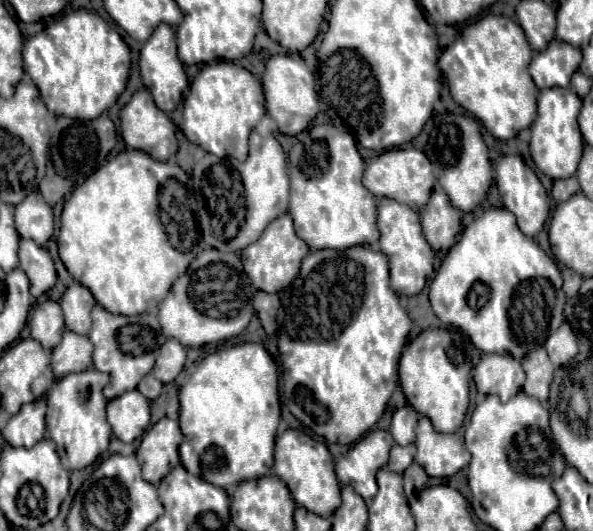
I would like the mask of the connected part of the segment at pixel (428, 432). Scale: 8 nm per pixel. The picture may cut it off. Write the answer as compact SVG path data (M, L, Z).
M420 417L416 427L416 449L414 461L424 467L430 477L450 477L470 461L464 443L456 435L436 433L426 417Z

